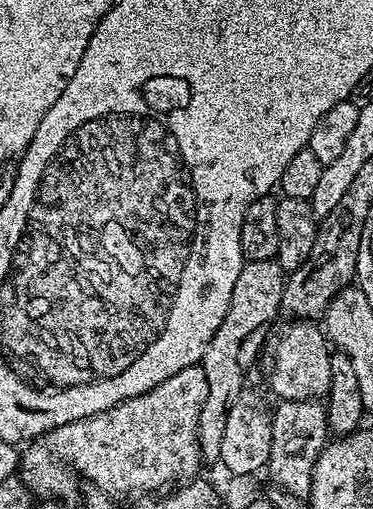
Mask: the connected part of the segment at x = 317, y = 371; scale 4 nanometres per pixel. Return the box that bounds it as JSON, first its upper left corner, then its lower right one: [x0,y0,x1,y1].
[268,319,330,400]

